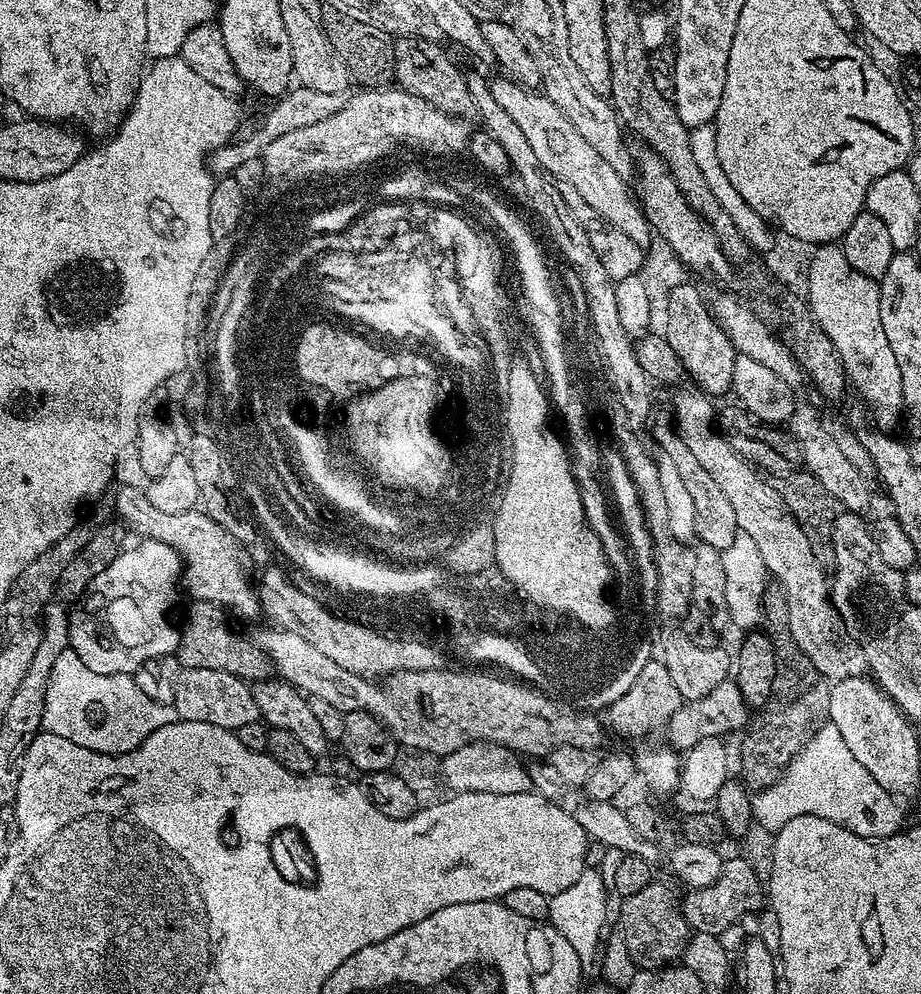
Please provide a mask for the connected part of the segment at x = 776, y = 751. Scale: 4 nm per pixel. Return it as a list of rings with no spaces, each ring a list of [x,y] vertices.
[[[768,614],[762,624],[774,646],[776,669],[774,686],[770,686],[770,698],[751,719],[745,731],[747,734],[740,744],[740,766],[743,770],[740,776],[752,792],[769,788],[779,780],[806,742],[829,721],[830,714],[829,681],[825,680],[814,662],[810,662],[810,658],[796,645],[788,629],[787,619],[783,615]]]

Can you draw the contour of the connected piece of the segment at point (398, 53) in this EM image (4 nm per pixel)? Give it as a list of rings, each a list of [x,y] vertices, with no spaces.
[[[398,36],[394,40],[395,83],[404,92],[414,94],[430,106],[442,110],[451,116],[468,118],[472,112],[472,88],[460,68],[440,49],[435,40],[421,36]]]

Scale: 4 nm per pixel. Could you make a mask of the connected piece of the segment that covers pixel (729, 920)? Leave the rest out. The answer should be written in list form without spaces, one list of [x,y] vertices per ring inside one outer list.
[[[727,857],[723,873],[716,882],[710,886],[689,889],[686,892],[687,895],[683,901],[681,899],[680,907],[683,918],[693,931],[722,936],[745,913],[754,914],[763,909],[766,902],[766,888],[753,866],[756,867],[747,857]]]

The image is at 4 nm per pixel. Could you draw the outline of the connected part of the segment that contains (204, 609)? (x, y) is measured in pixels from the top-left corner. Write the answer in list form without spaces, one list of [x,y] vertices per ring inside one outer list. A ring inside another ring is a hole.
[[[192,600],[184,612],[184,625],[179,625],[174,660],[180,668],[197,668],[198,670],[222,670],[234,674],[245,682],[259,682],[269,675],[270,664],[252,645],[251,639],[235,636],[228,625],[229,613],[218,604],[208,600]]]

